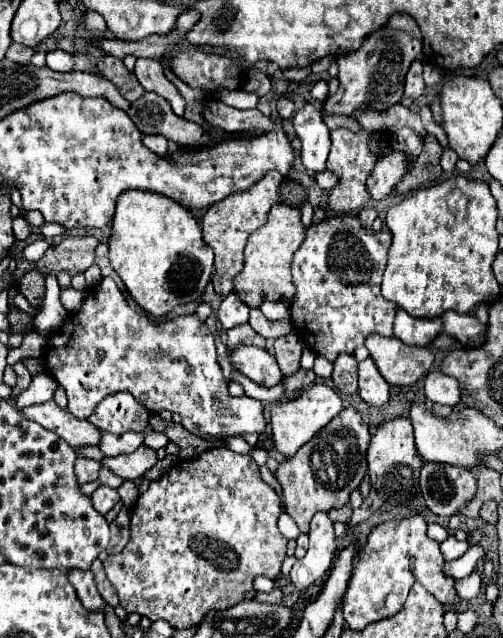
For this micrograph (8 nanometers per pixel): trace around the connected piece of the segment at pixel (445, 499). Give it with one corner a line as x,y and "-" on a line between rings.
424,463
420,475
420,491
426,507
434,515
450,517
476,495
476,475
464,467

